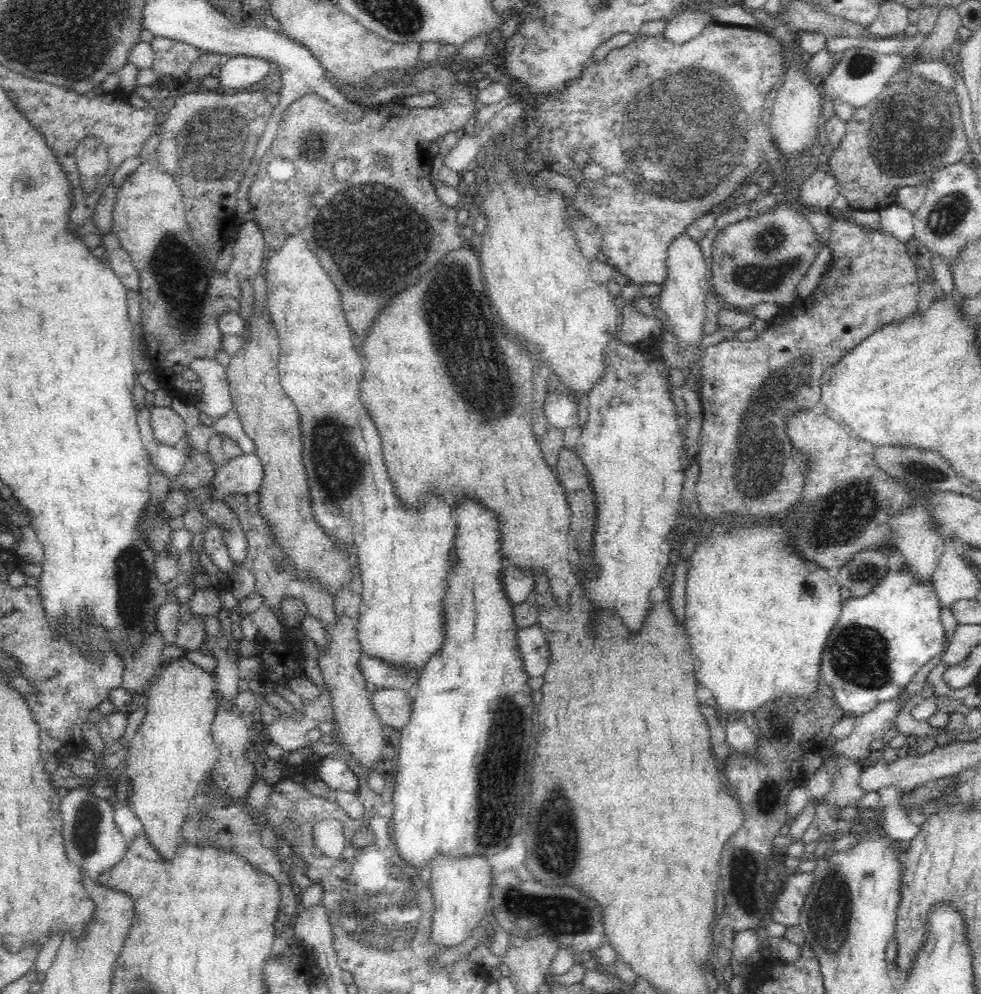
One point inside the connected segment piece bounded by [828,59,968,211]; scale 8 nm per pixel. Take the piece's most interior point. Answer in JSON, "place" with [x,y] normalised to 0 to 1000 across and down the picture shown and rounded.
{"place":[930,129]}

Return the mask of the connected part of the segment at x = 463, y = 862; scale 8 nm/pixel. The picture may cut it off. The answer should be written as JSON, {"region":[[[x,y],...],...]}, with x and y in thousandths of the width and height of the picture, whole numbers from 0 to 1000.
{"region":[[[444,860],[438,867],[440,905],[442,918],[438,930],[439,947],[450,954],[458,956],[472,950],[481,938],[495,930],[496,905],[499,902],[502,887],[501,867],[491,861],[463,864],[455,860]]]}

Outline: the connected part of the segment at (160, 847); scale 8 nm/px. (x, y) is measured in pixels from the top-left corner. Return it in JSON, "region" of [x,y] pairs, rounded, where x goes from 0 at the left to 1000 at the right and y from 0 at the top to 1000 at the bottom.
{"region":[[[187,659],[173,666],[165,677],[157,682],[154,691],[147,700],[150,710],[149,719],[140,732],[139,740],[131,749],[128,765],[128,779],[134,794],[128,802],[129,810],[145,826],[146,837],[153,850],[161,856],[167,865],[175,865],[180,853],[186,849],[185,835],[192,825],[192,813],[200,802],[200,795],[222,767],[223,753],[215,738],[216,722],[222,712],[221,680],[218,675],[210,675],[198,669]]]}

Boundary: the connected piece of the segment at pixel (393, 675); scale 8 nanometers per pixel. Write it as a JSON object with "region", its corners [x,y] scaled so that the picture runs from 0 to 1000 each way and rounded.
{"region":[[[368,656],[365,664],[365,673],[369,677],[371,685],[375,689],[382,689],[386,692],[417,693],[426,684],[424,675],[410,675],[404,671],[393,669],[391,665]]]}

